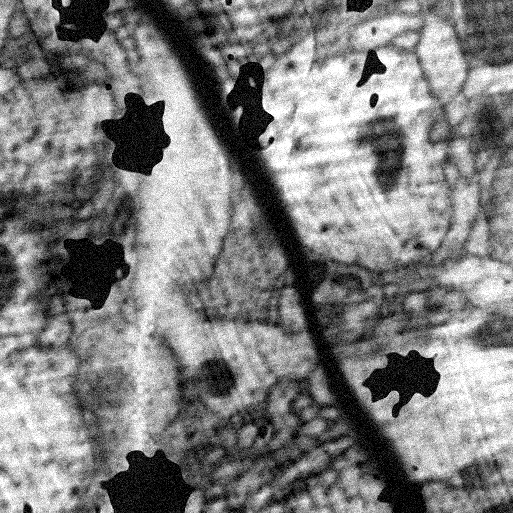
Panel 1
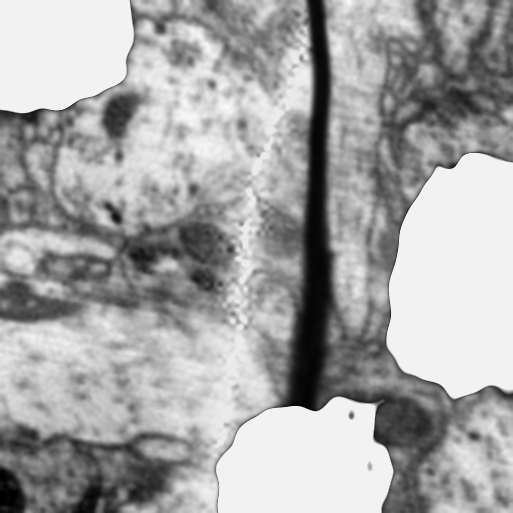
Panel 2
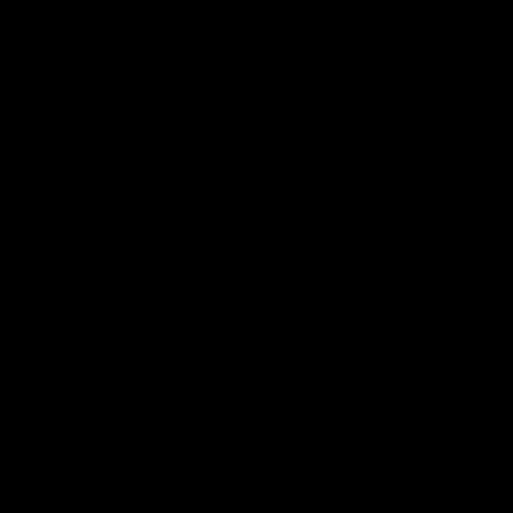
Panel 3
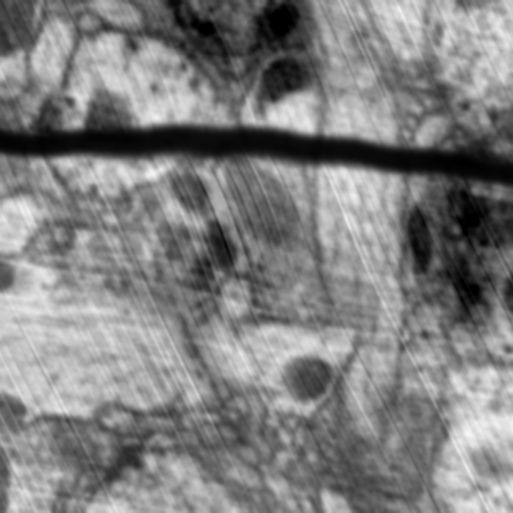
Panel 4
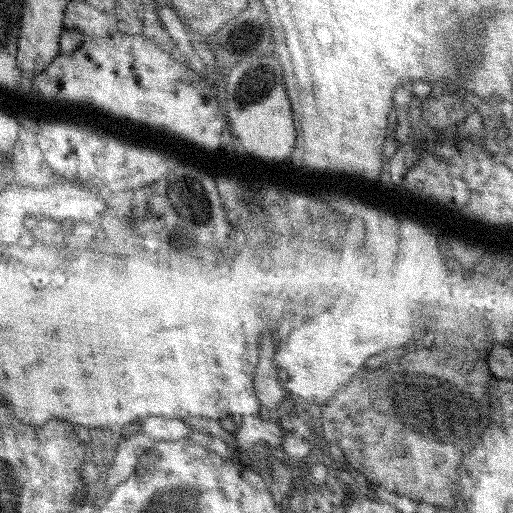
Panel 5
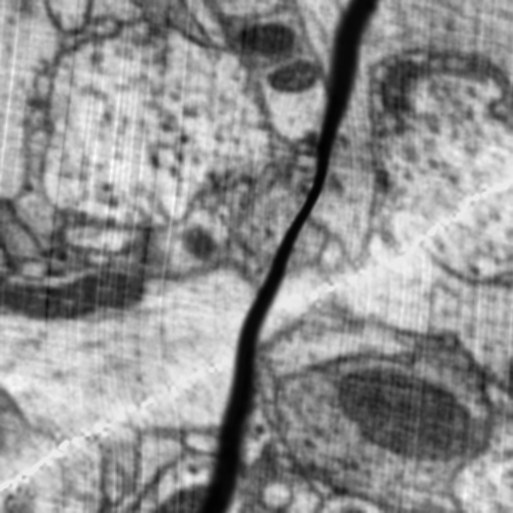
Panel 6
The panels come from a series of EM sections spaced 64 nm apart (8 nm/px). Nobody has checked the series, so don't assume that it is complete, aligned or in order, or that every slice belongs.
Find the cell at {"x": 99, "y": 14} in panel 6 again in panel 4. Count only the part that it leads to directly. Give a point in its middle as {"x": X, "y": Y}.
{"x": 115, "y": 11}

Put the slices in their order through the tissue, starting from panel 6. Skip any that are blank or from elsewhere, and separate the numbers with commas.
6, 5, 2, 1, 4

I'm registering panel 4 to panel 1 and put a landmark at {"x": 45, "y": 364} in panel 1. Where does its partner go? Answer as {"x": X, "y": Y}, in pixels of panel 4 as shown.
{"x": 480, "y": 382}

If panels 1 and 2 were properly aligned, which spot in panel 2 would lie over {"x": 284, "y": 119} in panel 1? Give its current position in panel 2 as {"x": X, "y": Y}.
{"x": 222, "y": 116}

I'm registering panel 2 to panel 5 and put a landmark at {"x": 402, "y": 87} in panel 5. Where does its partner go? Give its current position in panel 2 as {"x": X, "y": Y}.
{"x": 399, "y": 50}

